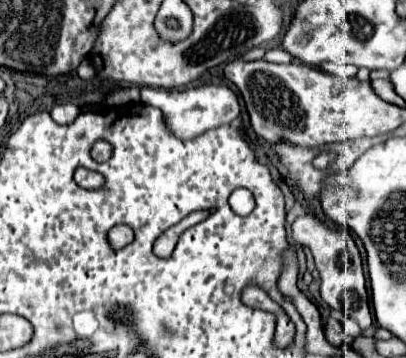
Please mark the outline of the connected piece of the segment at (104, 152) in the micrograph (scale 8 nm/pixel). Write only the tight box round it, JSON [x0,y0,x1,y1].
[90,140,112,162]

